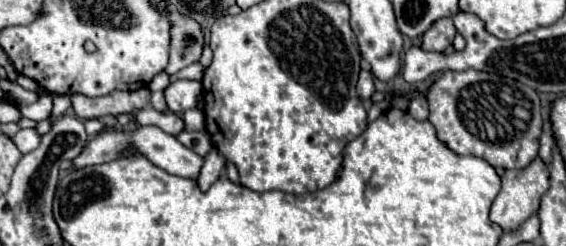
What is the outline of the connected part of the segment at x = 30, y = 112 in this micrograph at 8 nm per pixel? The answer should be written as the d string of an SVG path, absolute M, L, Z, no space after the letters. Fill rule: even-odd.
M41 95L39 101L37 103L31 103L31 105L17 105L17 109L19 109L19 113L23 117L35 119L35 121L47 119L49 113L51 113L51 107L53 107L53 103L51 103L51 97L49 95Z

